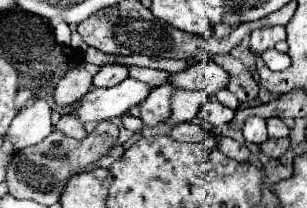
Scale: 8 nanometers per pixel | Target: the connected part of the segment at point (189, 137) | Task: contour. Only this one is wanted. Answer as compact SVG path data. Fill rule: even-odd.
M180 123L176 127L172 127L170 137L174 137L176 141L188 141L188 143L202 143L206 147L214 147L218 149L218 141L212 139L202 125L194 125L194 123Z

